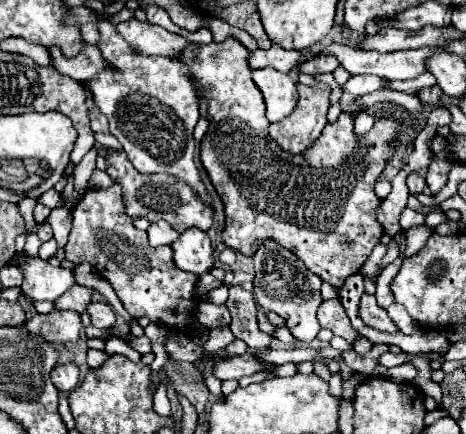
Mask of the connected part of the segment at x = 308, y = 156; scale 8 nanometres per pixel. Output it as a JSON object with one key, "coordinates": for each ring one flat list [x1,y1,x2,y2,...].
{"coordinates":[[228,37,222,43,194,45,184,49,182,57,194,73,194,85,200,93,200,107,210,121,210,129,200,143,200,163,208,171,214,187,222,189,222,201,226,211,226,223,222,241,226,247,254,257,262,241,272,239,284,245,322,281,342,287,348,275,354,275,366,263,370,251,378,245,384,229,376,221,376,207,380,199,374,195,374,183,384,171,386,163,394,157,394,139,402,129,402,123,394,117,380,117,366,135,354,133,354,115,342,111,334,123,328,123,322,135,300,155,290,155,280,149,268,137,266,105,252,81,252,69,248,69,248,49,236,39]]}

